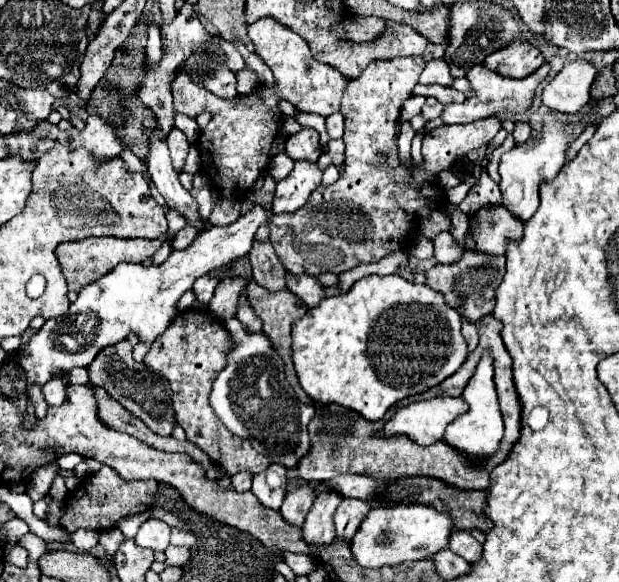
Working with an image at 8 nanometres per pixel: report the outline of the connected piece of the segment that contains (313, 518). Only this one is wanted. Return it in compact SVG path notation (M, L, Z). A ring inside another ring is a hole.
M320 494L320 498L314 500L312 510L306 516L306 522L302 526L302 538L312 548L322 548L334 542L334 526L332 526L332 514L342 498L336 498L336 494Z

